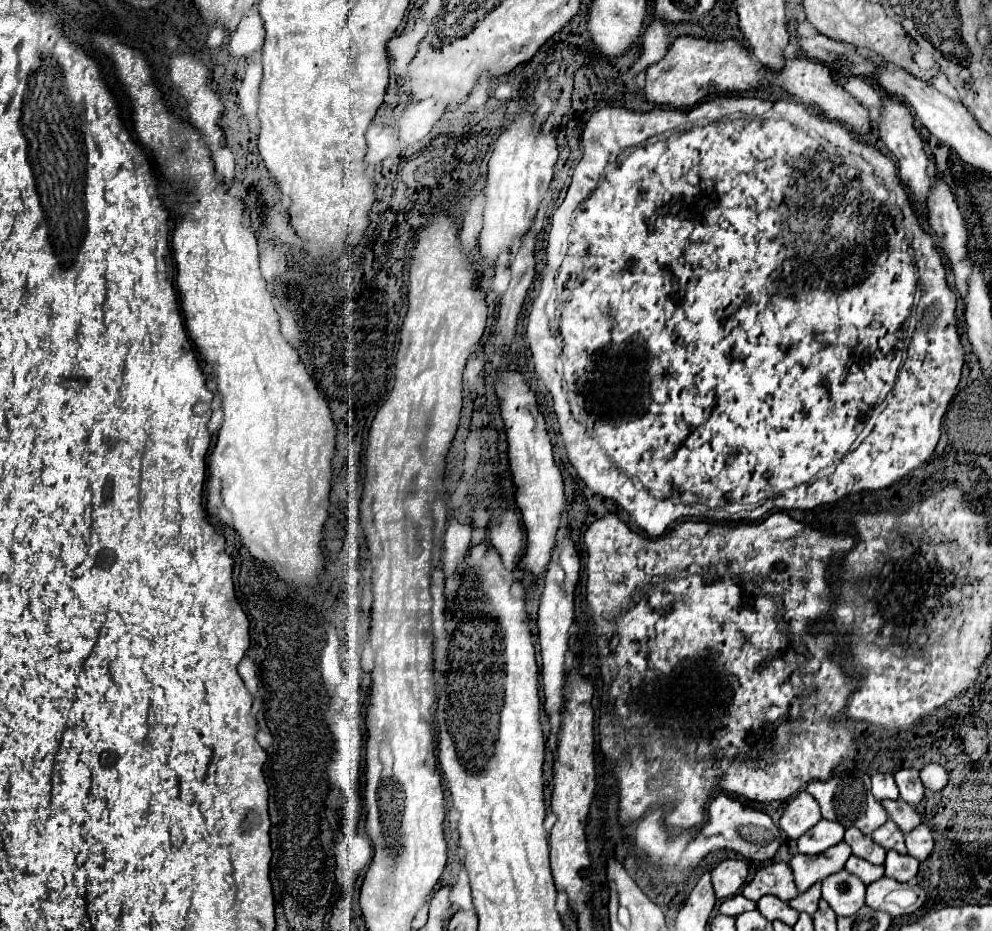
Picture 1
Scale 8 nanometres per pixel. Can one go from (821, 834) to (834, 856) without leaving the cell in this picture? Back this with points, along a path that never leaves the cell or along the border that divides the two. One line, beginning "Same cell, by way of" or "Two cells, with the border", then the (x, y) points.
Two cells, with the border (799, 854), (818, 855), (819, 853), (823, 853), (823, 851), (829, 849), (829, 847), (838, 845), (839, 843), (841, 843), (841, 841), (844, 840)

